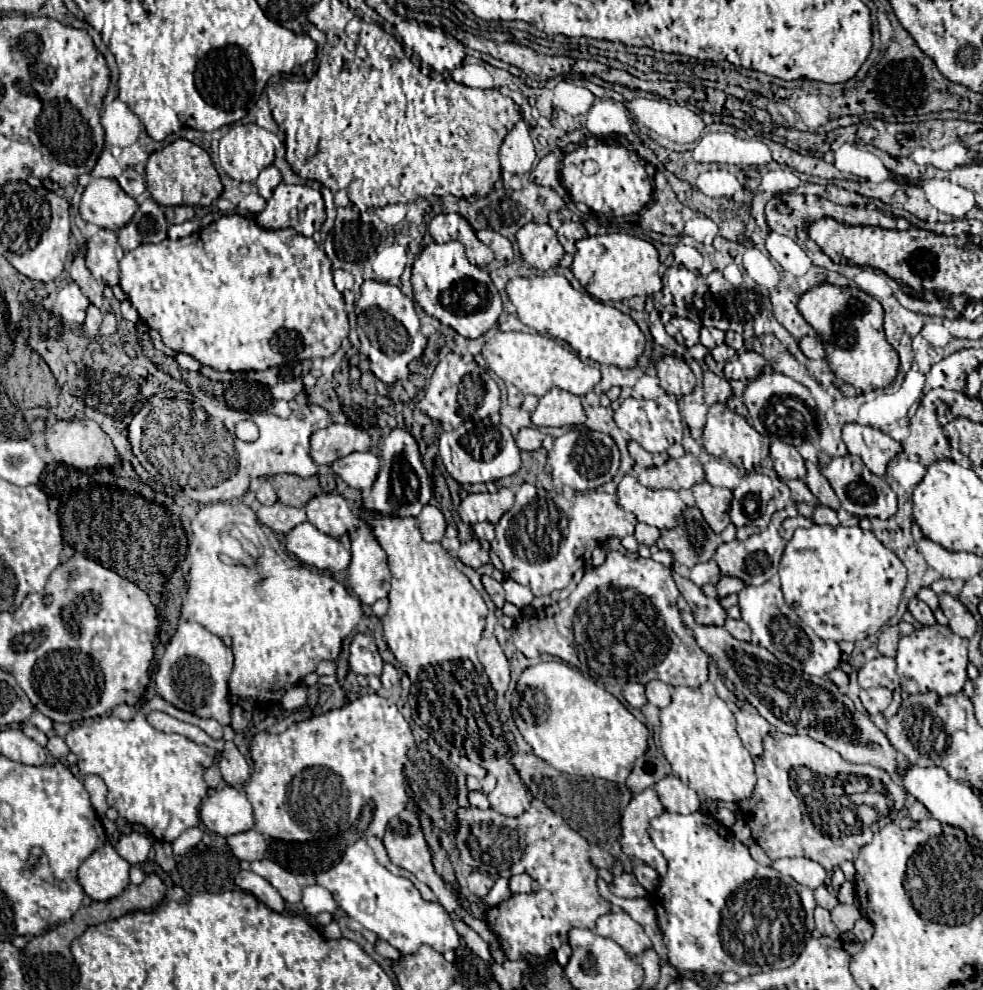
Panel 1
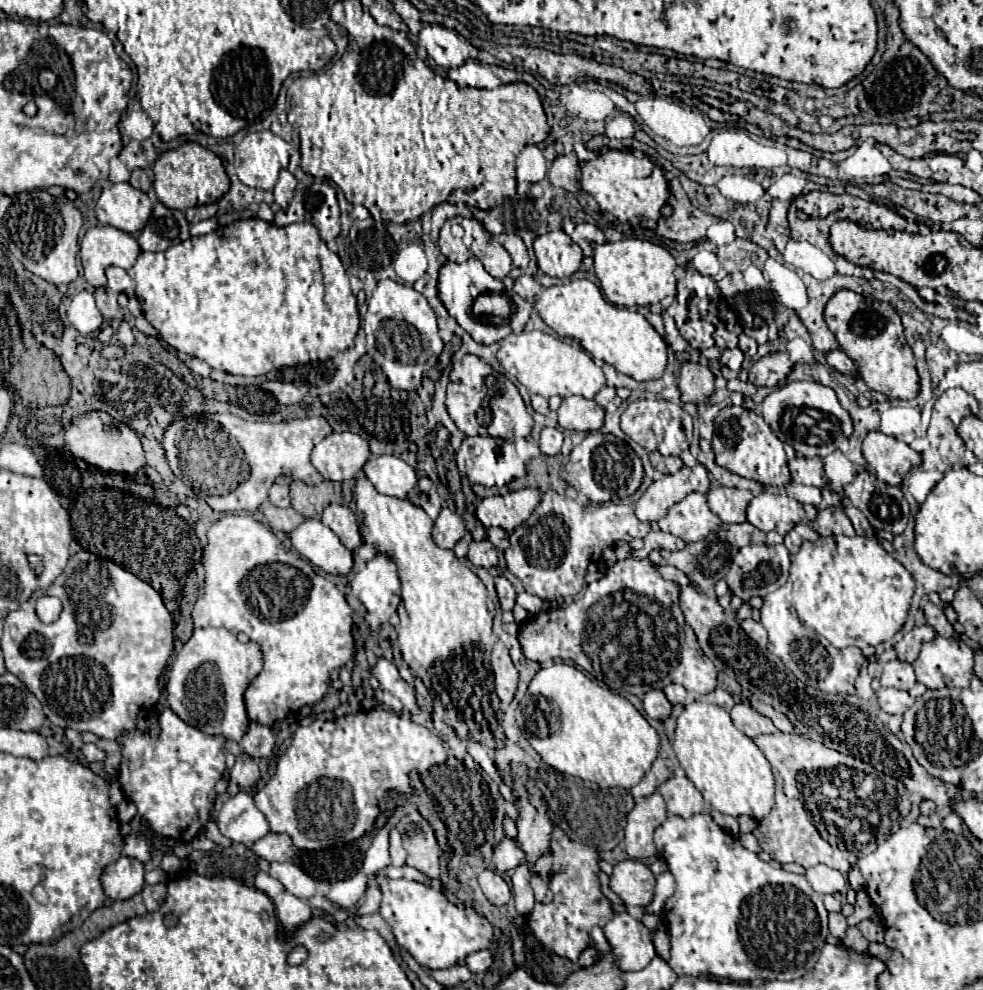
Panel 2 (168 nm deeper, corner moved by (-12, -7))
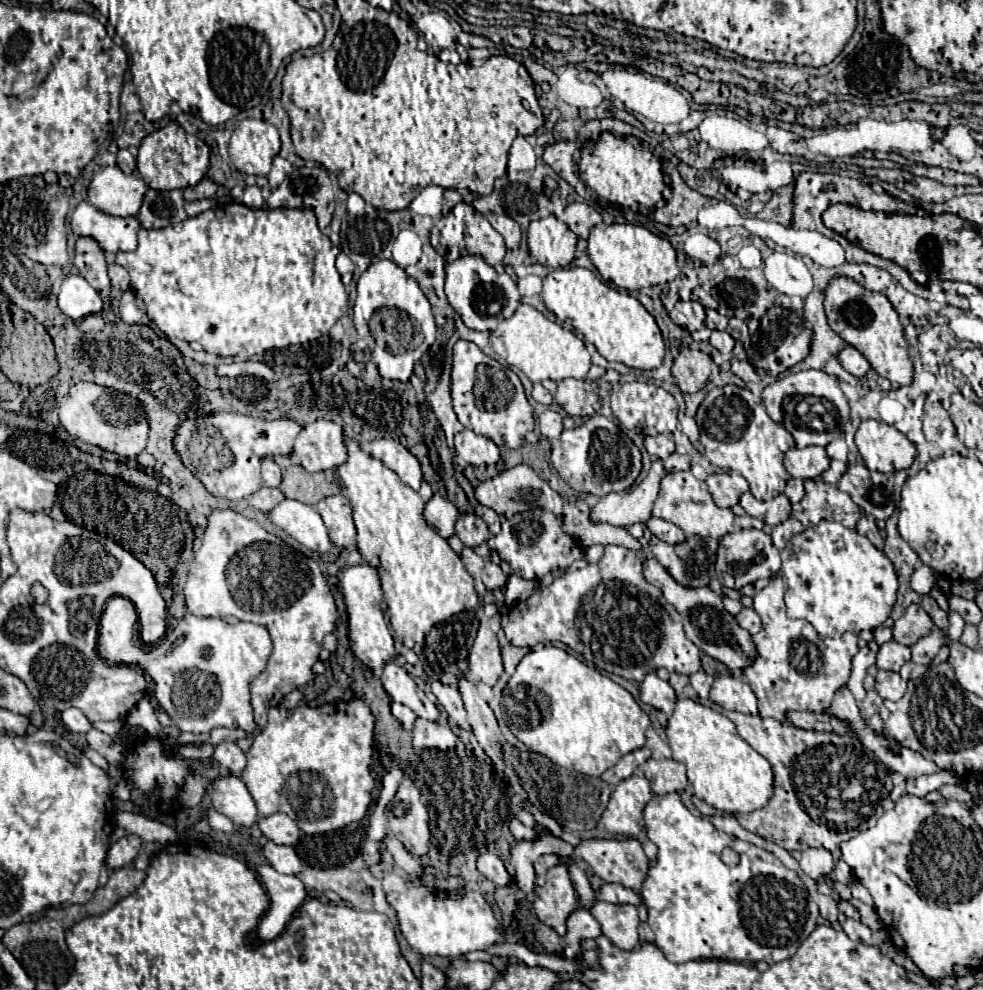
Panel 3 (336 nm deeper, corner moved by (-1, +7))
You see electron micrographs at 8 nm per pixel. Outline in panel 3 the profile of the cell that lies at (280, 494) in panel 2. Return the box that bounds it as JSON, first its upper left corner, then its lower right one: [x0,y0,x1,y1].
[261,457,281,487]

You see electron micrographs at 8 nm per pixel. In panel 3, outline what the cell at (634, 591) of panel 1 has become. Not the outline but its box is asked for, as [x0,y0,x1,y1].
[503,545,701,683]

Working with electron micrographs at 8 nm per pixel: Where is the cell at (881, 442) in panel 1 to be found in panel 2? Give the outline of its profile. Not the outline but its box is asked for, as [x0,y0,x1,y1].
[862,431,920,485]

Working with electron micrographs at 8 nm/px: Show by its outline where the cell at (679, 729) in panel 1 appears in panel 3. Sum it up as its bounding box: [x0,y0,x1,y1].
[667,699,773,813]

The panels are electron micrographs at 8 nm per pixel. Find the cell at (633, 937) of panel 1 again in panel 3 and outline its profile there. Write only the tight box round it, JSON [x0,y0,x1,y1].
[591,901,639,951]

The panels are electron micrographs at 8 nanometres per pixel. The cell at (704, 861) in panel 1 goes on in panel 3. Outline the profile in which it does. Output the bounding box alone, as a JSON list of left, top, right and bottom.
[639,793,819,965]

